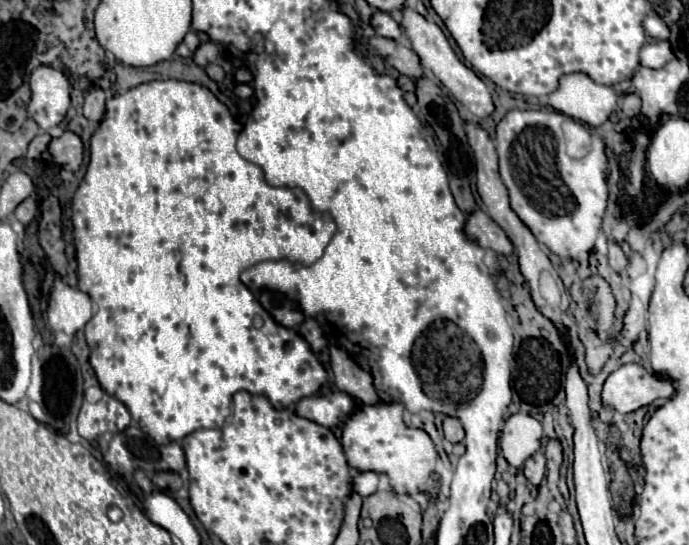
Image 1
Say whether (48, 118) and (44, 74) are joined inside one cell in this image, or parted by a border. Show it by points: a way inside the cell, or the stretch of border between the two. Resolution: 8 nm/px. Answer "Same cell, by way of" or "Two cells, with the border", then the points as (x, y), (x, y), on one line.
Same cell, by way of (57, 97)

